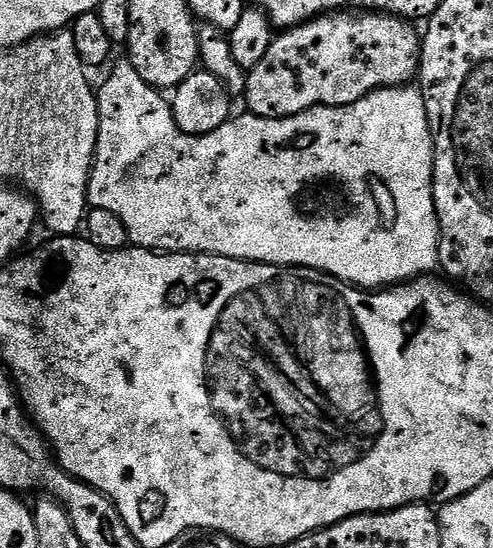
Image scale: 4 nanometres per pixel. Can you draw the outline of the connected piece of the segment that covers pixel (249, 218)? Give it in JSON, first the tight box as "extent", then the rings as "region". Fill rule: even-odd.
{"extent":[89,59,441,291],"region":[[[127,59],[121,62],[109,73],[109,78],[102,83],[101,89],[96,90],[97,94],[97,114],[99,115],[99,131],[97,132],[97,149],[93,153],[93,167],[89,171],[89,205],[95,209],[111,211],[120,221],[121,226],[127,231],[129,245],[138,249],[152,249],[162,253],[209,253],[213,257],[230,257],[236,261],[255,261],[262,265],[287,265],[298,269],[318,269],[320,273],[329,273],[332,277],[338,277],[341,281],[347,281],[350,285],[356,285],[366,291],[376,291],[382,287],[392,287],[407,281],[412,281],[414,277],[424,277],[432,274],[438,268],[437,244],[441,238],[439,223],[437,222],[437,212],[433,202],[433,136],[429,130],[429,120],[427,119],[427,107],[421,94],[420,88],[408,85],[390,85],[387,89],[376,89],[373,93],[368,93],[363,99],[359,99],[350,105],[316,105],[313,109],[303,111],[294,117],[280,117],[279,119],[267,119],[266,117],[256,117],[254,113],[242,112],[242,117],[237,115],[230,116],[219,128],[210,133],[204,133],[196,137],[190,133],[184,133],[175,123],[172,104],[165,101],[160,92],[154,89],[142,79],[135,71],[135,67]]]}

